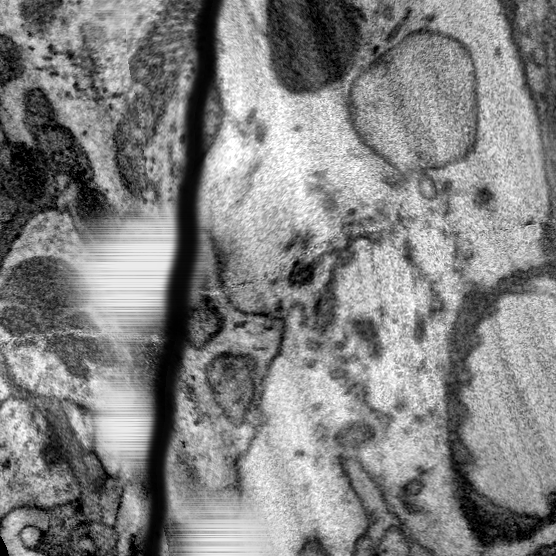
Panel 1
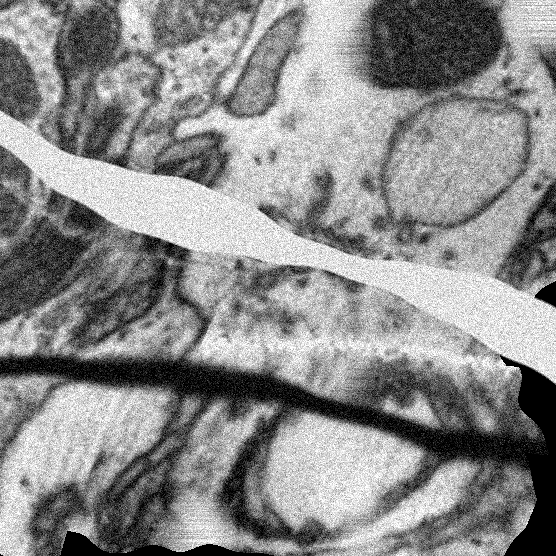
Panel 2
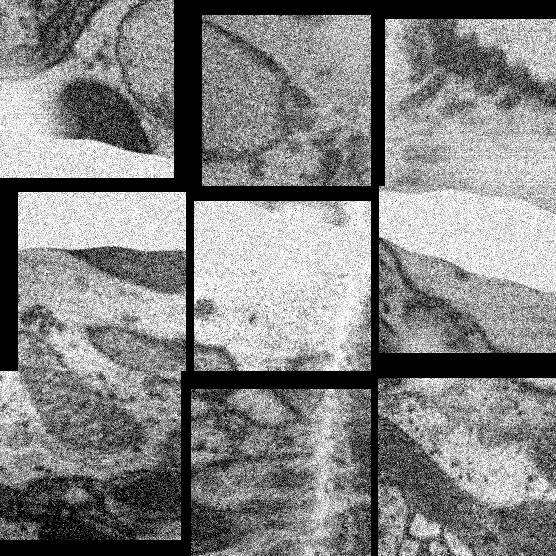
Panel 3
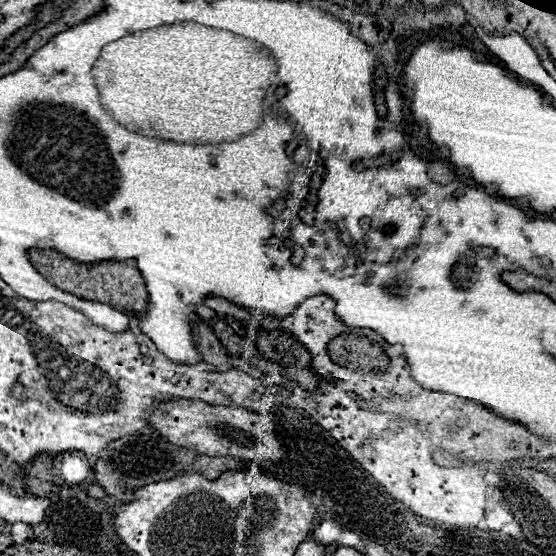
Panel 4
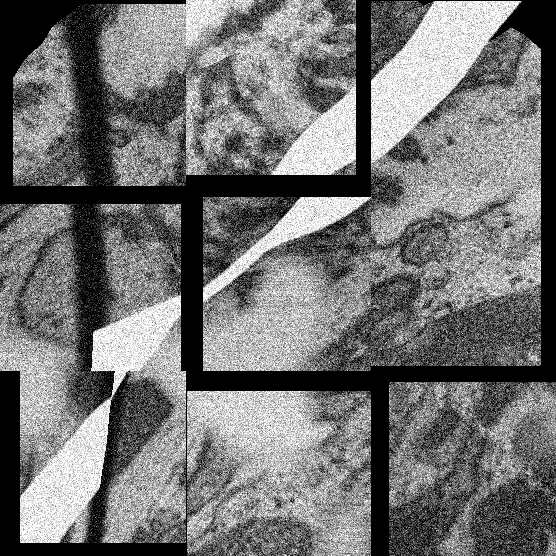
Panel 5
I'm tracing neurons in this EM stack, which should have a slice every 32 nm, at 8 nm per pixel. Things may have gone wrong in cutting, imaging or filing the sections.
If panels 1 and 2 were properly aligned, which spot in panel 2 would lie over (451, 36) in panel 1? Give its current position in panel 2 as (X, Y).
(528, 143)

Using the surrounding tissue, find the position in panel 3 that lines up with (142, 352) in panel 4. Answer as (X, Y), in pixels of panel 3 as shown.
(232, 432)

